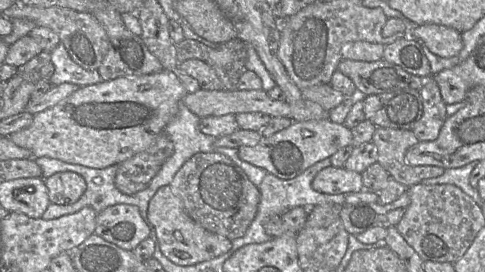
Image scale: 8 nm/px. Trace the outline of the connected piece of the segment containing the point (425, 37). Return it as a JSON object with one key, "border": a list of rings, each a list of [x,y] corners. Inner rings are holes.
{"border":[[[415,25],[413,36],[422,41],[432,53],[443,58],[457,56],[463,47],[461,33],[443,25]]]}

